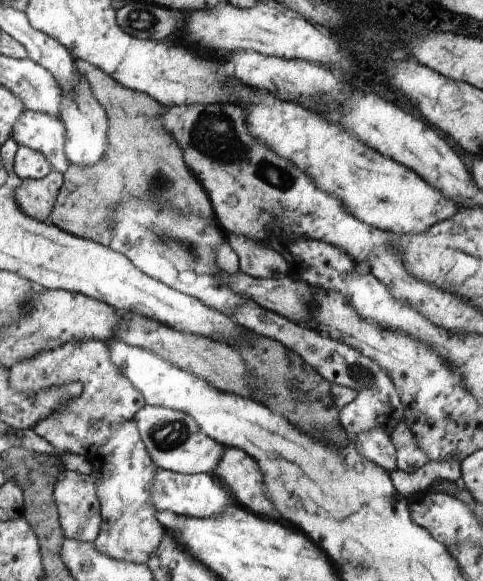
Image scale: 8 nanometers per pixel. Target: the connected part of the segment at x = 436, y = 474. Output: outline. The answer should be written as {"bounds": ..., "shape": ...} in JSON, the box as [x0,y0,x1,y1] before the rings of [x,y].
{"bounds":[391,459,461,498],"shape":[[[450,459],[447,462],[428,462],[420,466],[415,472],[406,473],[402,470],[394,470],[391,473],[393,485],[397,493],[404,498],[431,490],[436,481],[444,479],[457,483],[461,477],[461,461]]]}

